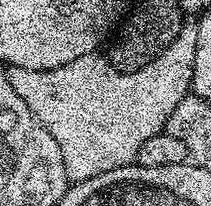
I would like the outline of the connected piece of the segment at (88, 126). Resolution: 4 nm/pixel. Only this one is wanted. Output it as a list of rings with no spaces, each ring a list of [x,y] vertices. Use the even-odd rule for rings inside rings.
[[[185,40],[173,41],[160,57],[151,59],[142,69],[123,73],[117,68],[113,72],[113,85],[109,85],[109,93],[117,93],[117,97],[109,97],[109,101],[101,97],[101,105],[61,105],[61,67],[40,74],[41,105],[33,105],[33,114],[40,119],[43,127],[47,127],[51,135],[59,135],[63,139],[74,139],[80,133],[89,137],[89,161],[74,159],[65,168],[66,178],[103,175],[107,169],[118,169],[122,163],[136,162],[139,147],[147,143],[148,137],[155,136],[168,126],[170,113],[179,107],[184,97],[190,96],[193,83],[195,44],[192,40]]]

